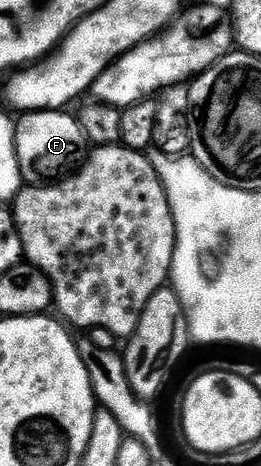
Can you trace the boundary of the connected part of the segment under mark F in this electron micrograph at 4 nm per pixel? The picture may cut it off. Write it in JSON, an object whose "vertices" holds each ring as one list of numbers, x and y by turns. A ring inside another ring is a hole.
{"vertices":[[65,110,26,113,16,123,16,153,23,184,44,187,60,183,86,162,92,147,81,122]]}

